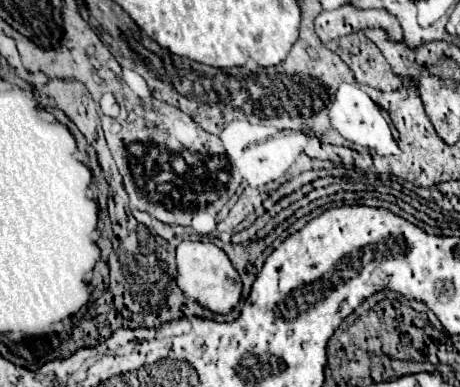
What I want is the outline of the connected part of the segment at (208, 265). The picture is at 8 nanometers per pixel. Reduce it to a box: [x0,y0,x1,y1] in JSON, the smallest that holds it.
[176,241,242,313]

